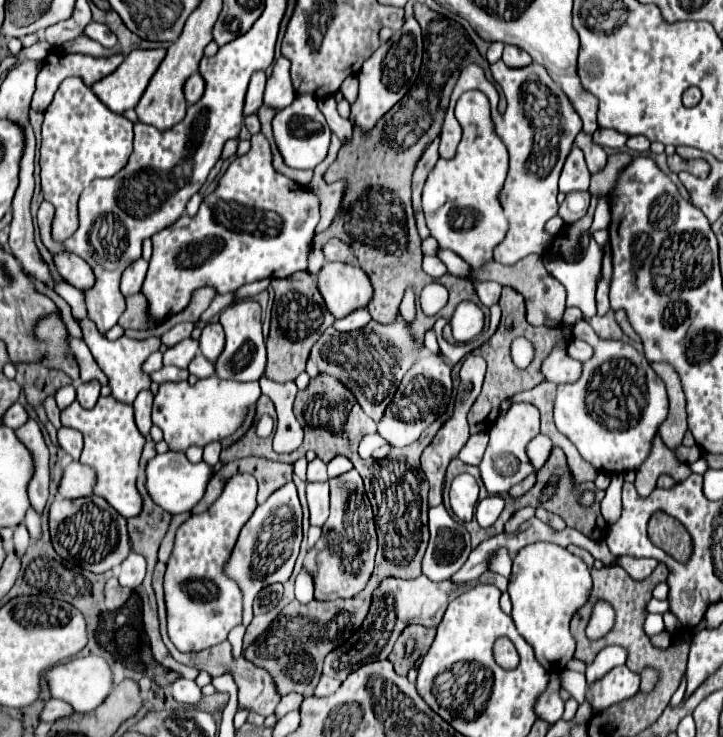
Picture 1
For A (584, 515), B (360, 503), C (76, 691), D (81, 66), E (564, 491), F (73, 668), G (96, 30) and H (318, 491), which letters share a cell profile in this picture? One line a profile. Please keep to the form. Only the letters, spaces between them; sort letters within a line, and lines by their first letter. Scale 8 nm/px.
A E
B
C F
D
G
H

